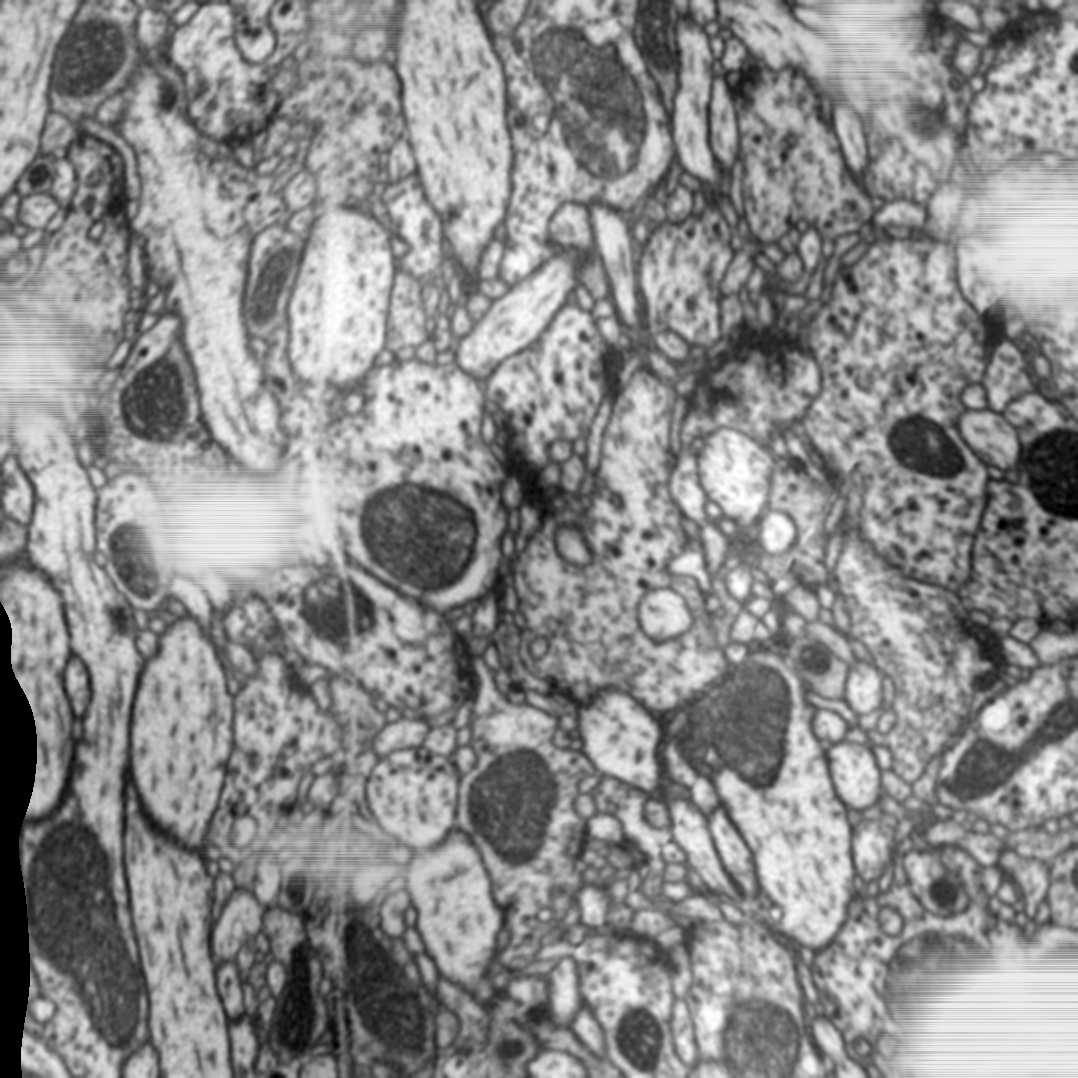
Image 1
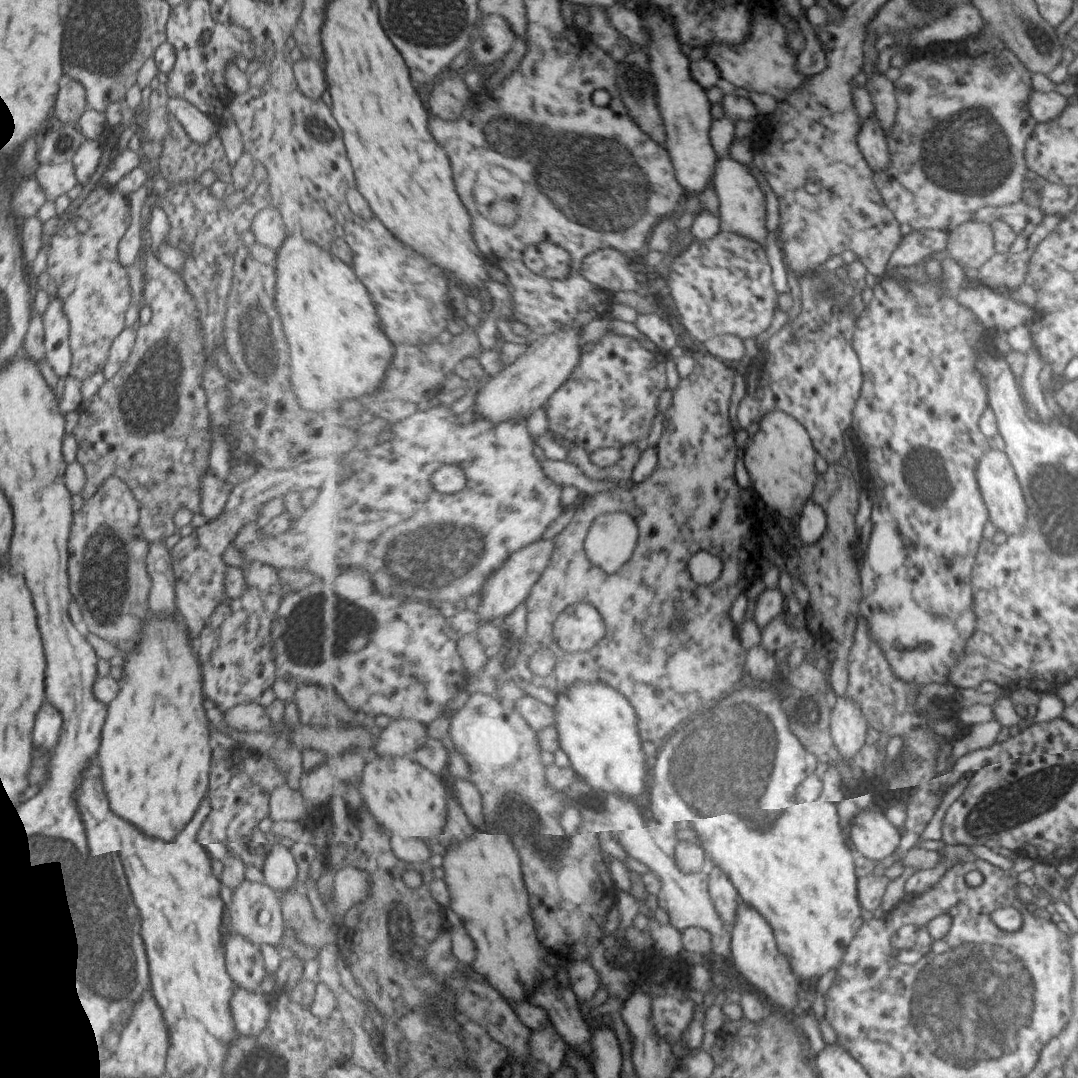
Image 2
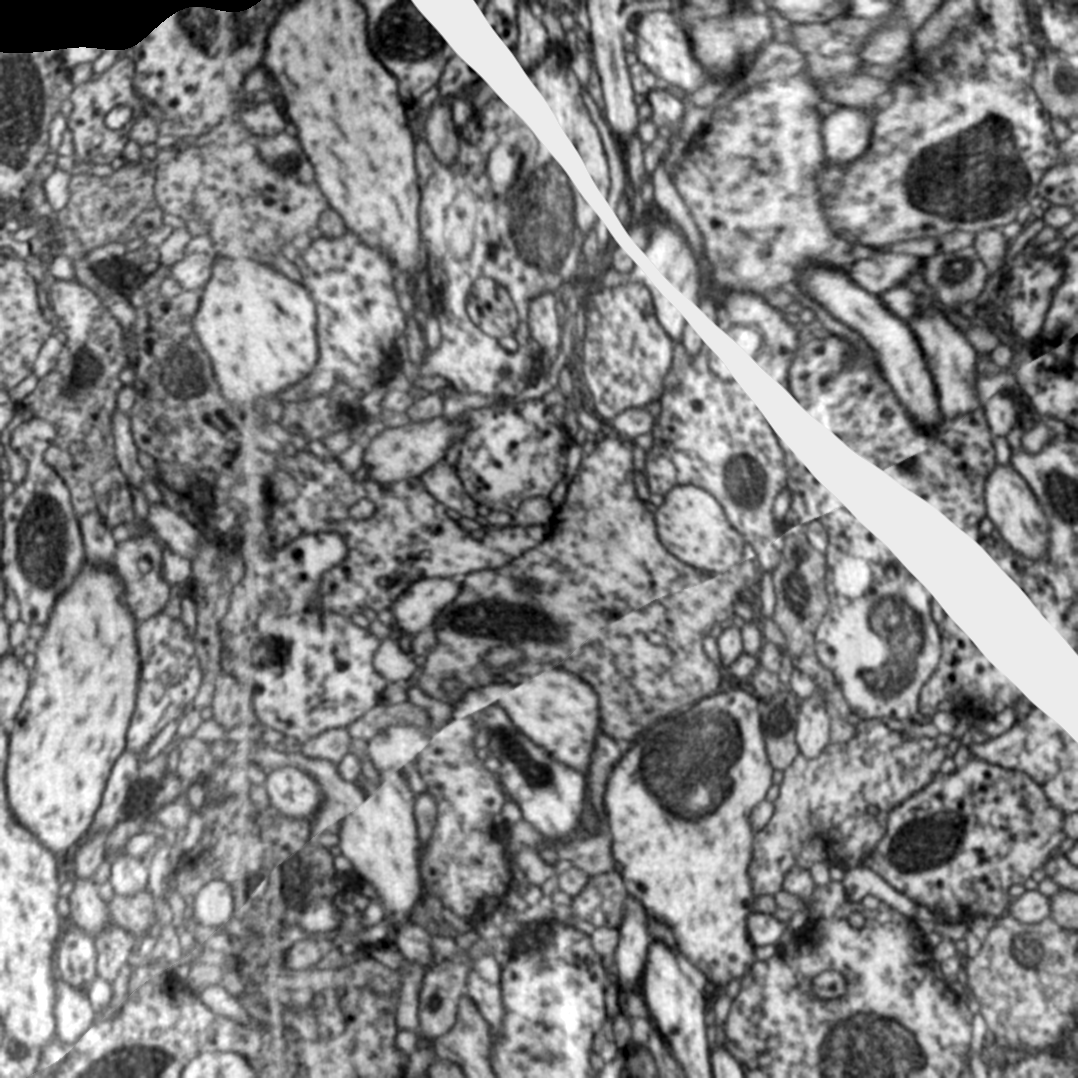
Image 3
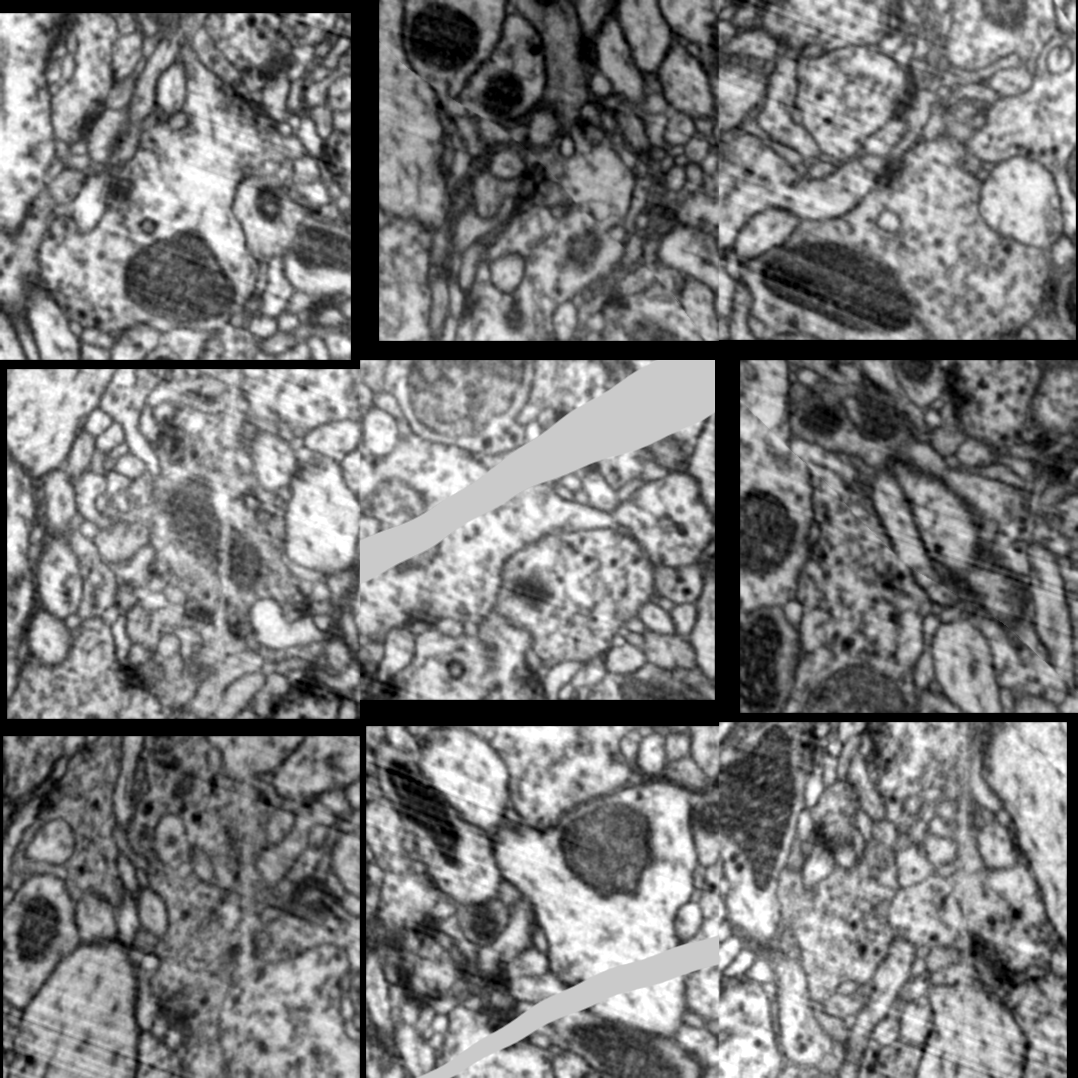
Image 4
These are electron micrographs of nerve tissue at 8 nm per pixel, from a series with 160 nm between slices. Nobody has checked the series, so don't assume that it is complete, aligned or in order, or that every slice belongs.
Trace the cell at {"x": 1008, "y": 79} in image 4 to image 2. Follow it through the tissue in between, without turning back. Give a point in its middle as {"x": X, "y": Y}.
{"x": 730, "y": 349}

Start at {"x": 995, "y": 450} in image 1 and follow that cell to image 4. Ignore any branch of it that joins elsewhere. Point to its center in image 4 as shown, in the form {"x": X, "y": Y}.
{"x": 963, "y": 665}

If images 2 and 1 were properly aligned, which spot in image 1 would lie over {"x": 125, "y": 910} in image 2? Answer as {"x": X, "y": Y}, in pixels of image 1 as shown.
{"x": 122, "y": 923}

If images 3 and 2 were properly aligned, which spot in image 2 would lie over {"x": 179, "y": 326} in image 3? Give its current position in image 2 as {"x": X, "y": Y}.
{"x": 254, "y": 305}

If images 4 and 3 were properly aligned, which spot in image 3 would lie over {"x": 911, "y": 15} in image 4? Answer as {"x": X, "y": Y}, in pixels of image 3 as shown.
{"x": 552, "y": 364}

